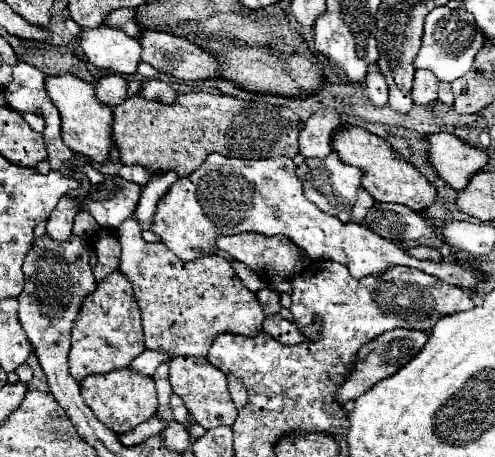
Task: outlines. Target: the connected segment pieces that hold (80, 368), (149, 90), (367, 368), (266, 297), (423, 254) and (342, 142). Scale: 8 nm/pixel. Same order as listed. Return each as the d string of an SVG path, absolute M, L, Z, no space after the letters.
M121 270L111 272L107 278L97 282L93 294L89 294L75 318L71 330L71 352L69 370L75 380L83 380L89 374L105 374L111 370L127 368L145 350L141 312L133 296L133 286Z
M161 80L143 82L143 88L141 88L139 94L147 96L151 100L159 100L163 104L173 104L173 100L177 98L177 92L167 82L161 82Z
M397 328L397 330L391 330L387 334L381 334L377 336L375 340L371 340L369 344L365 344L361 350L359 350L359 358L355 362L355 368L349 376L349 380L345 380L339 390L337 390L337 400L341 404L349 402L349 400L355 400L359 398L361 394L365 394L369 388L373 388L379 380L383 378L389 378L393 376L397 370L401 370L427 342L427 334L421 332L421 330L405 330L405 328Z
M263 288L257 292L257 300L259 304L263 306L263 312L265 316L273 316L281 310L281 304L279 304L279 292L271 290L271 288Z
M415 246L409 250L409 254L417 260L433 260L433 262L439 262L443 256L439 254L437 248L431 248L431 246Z
M359 126L341 128L333 138L333 148L345 164L357 166L363 172L361 186L377 200L377 202L395 202L409 206L411 210L423 214L437 200L437 188L431 184L413 164L403 160L387 140L377 134L371 134Z

